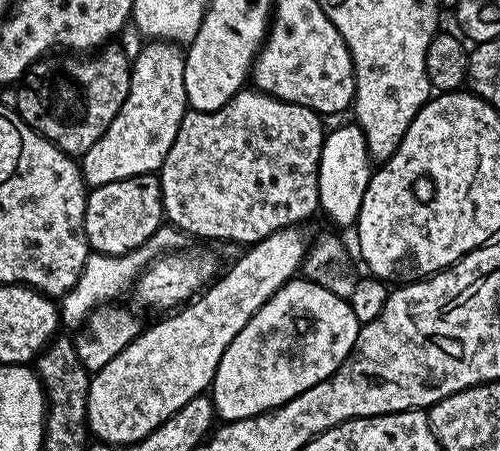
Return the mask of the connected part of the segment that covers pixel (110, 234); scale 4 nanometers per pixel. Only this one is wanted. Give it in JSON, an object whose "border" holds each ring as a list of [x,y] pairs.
{"border":[[[156,173],[152,174],[140,174],[134,178],[128,178],[127,180],[119,180],[118,182],[112,182],[111,184],[103,184],[102,186],[92,187],[88,191],[85,199],[85,239],[89,241],[90,251],[99,254],[129,254],[132,250],[137,250],[139,247],[145,245],[145,241],[153,235],[155,231],[163,225],[163,211],[161,209],[161,200],[159,197],[159,178]]]}

